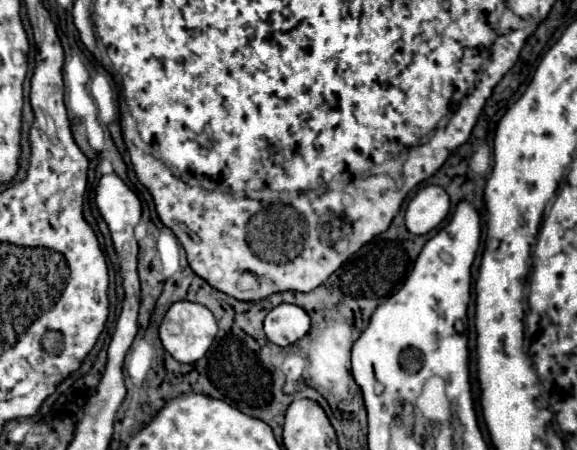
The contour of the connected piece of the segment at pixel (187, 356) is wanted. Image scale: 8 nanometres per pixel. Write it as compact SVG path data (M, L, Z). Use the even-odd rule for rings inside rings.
M176 301L164 315L162 323L160 323L160 341L164 345L164 349L180 363L196 363L200 357L206 355L208 347L212 345L214 337L216 337L218 325L216 319L212 315L210 309L206 309L200 303L192 303L192 301Z

